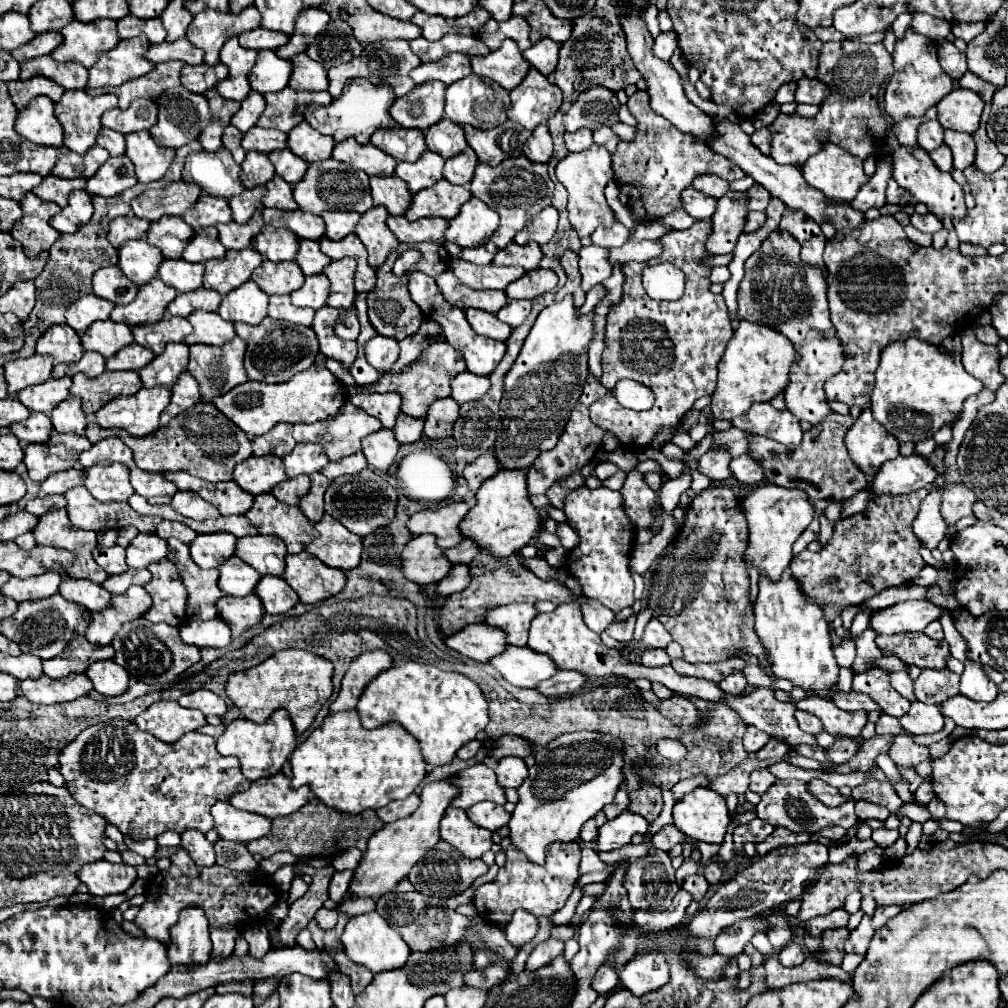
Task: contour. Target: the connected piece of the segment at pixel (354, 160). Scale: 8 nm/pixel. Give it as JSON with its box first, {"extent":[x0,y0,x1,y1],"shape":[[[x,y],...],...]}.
{"extent":[333,139,397,177],"shape":[[[345,139],[343,143],[337,143],[333,149],[333,157],[337,161],[351,163],[353,167],[363,169],[367,175],[379,175],[379,177],[391,177],[397,165],[397,161],[379,147],[371,143],[363,147],[361,143],[355,143],[355,139]]]}

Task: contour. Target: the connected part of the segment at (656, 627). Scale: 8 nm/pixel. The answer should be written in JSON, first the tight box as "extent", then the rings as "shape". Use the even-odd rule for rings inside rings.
{"extent":[635,619,671,651],"shape":[[[651,619],[647,623],[647,627],[645,627],[643,639],[639,643],[635,643],[635,647],[639,651],[643,651],[643,649],[657,649],[657,647],[665,649],[669,643],[671,643],[671,635],[667,633],[667,629],[657,619]]]}

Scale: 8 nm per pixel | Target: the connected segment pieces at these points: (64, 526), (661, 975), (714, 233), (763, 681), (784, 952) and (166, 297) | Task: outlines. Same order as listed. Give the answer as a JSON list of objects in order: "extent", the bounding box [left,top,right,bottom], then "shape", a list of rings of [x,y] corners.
[{"extent":[33,509,109,584],"shape":[[[57,509],[57,511],[45,513],[39,519],[39,525],[33,529],[33,535],[37,539],[37,545],[49,545],[49,547],[57,547],[57,549],[67,549],[67,551],[71,551],[75,555],[75,563],[67,569],[69,577],[85,579],[97,584],[102,584],[109,577],[93,559],[93,549],[97,547],[97,533],[71,527],[71,521],[67,519],[67,511],[65,509]]]},{"extent":[619,951,669,995],"shape":[[[645,951],[633,957],[621,971],[619,979],[633,995],[645,995],[663,987],[669,981],[669,967],[661,951]]]},{"extent":[707,191,747,255],"shape":[[[729,191],[717,203],[717,211],[711,217],[711,235],[707,239],[707,251],[711,255],[727,255],[733,253],[737,237],[743,231],[747,215],[747,199],[745,193]]]},{"extent":[737,653,773,687],"shape":[[[739,653],[737,657],[741,657],[746,663],[743,673],[749,685],[755,687],[770,687],[772,685],[773,679],[763,672],[763,669],[759,666],[759,660],[755,655],[743,655],[743,653]]]},{"extent":[777,943,805,967],"shape":[[[789,943],[787,947],[783,947],[779,951],[777,959],[779,959],[779,963],[783,967],[797,967],[797,965],[801,965],[805,961],[805,951],[797,943]]]},{"extent":[111,277,177,325],"shape":[[[155,277],[151,283],[145,283],[139,287],[137,297],[127,305],[115,305],[111,311],[111,319],[115,323],[127,323],[133,325],[145,325],[145,323],[157,323],[165,317],[165,307],[177,297],[177,291],[173,287],[165,287],[165,283]]]}]

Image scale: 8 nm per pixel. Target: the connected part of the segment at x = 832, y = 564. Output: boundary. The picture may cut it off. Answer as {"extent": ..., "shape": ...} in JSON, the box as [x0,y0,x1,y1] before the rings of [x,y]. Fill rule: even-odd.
{"extent":[791,489,929,623],"shape":[[[919,489],[911,495],[883,495],[871,499],[867,507],[847,519],[835,523],[833,537],[817,553],[805,549],[791,561],[791,577],[813,603],[823,607],[825,619],[831,623],[849,605],[861,605],[883,589],[909,583],[925,567],[919,555],[921,543],[911,531],[911,523],[919,511],[919,503],[929,491]]]}

